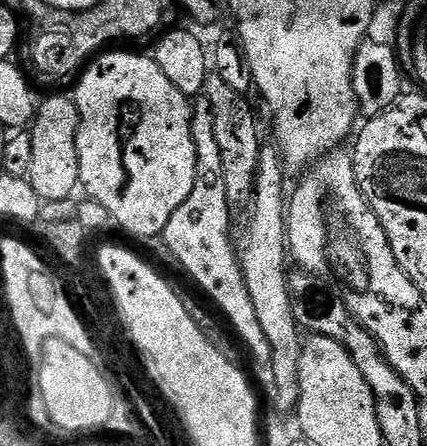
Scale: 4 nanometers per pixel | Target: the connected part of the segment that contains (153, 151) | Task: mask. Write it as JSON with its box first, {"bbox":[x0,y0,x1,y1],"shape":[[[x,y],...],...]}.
{"bbox":[72,51,198,238],"shape":[[[106,51],[101,55],[95,56],[85,66],[84,72],[81,74],[83,77],[78,81],[78,90],[73,90],[72,93],[75,103],[78,105],[76,151],[78,152],[78,162],[80,163],[80,185],[83,190],[86,188],[85,196],[89,200],[104,203],[104,207],[108,207],[113,224],[115,226],[119,225],[124,232],[131,233],[134,237],[161,238],[168,227],[168,219],[172,219],[172,215],[180,207],[180,203],[184,203],[184,199],[188,199],[188,195],[192,195],[192,187],[196,183],[198,156],[194,146],[192,127],[190,126],[192,101],[191,98],[185,97],[179,89],[172,87],[168,75],[164,75],[164,71],[160,71],[160,67],[154,61],[153,56],[146,55],[146,57],[141,57],[138,53],[110,52],[114,51]]]}

